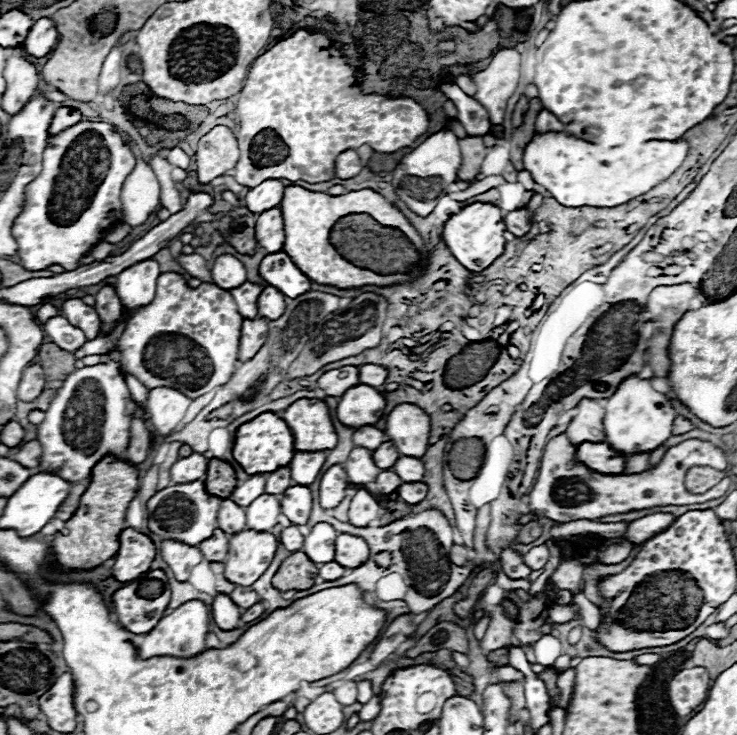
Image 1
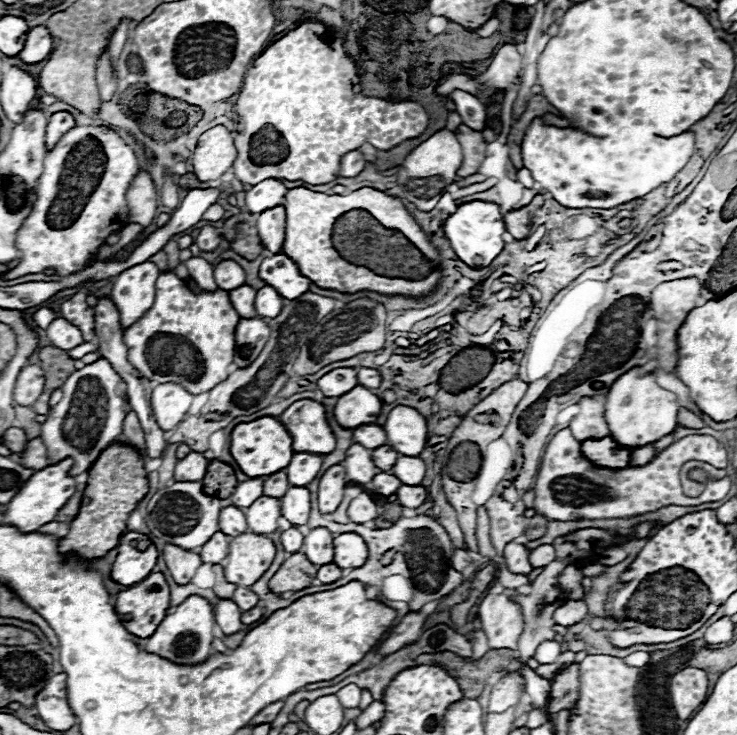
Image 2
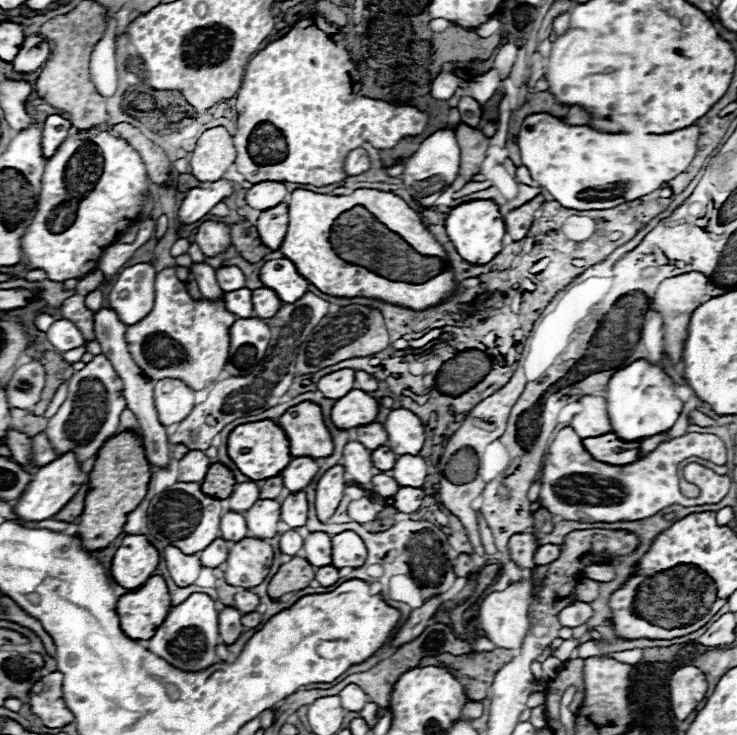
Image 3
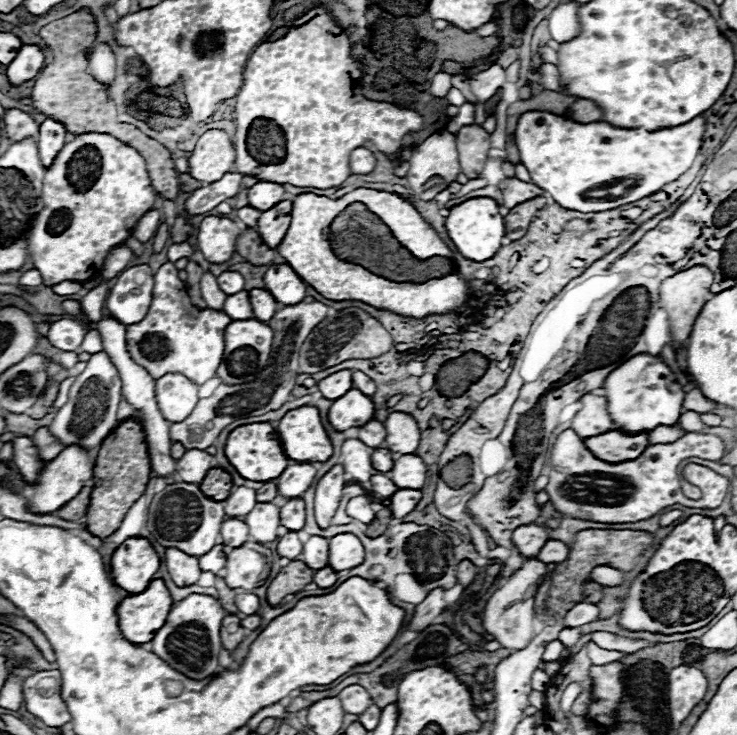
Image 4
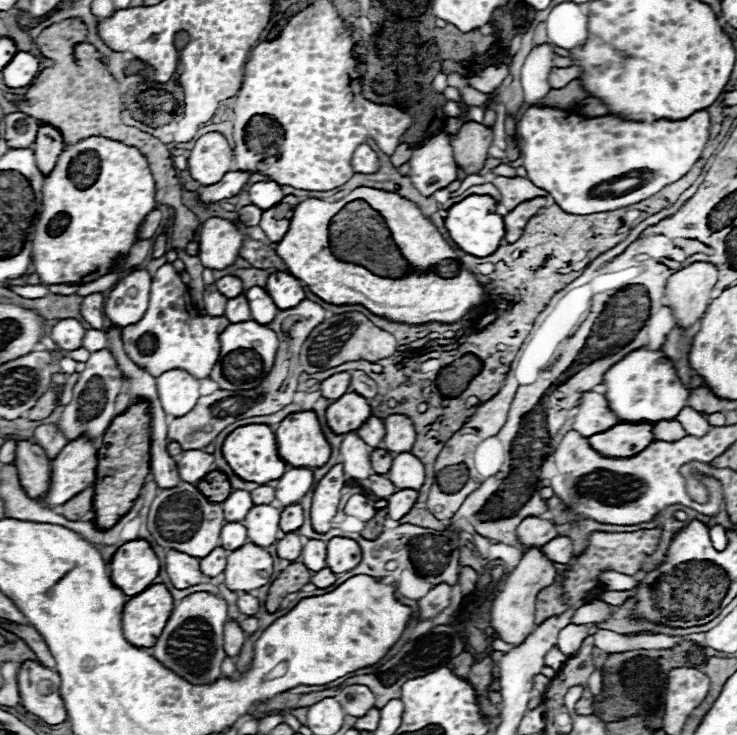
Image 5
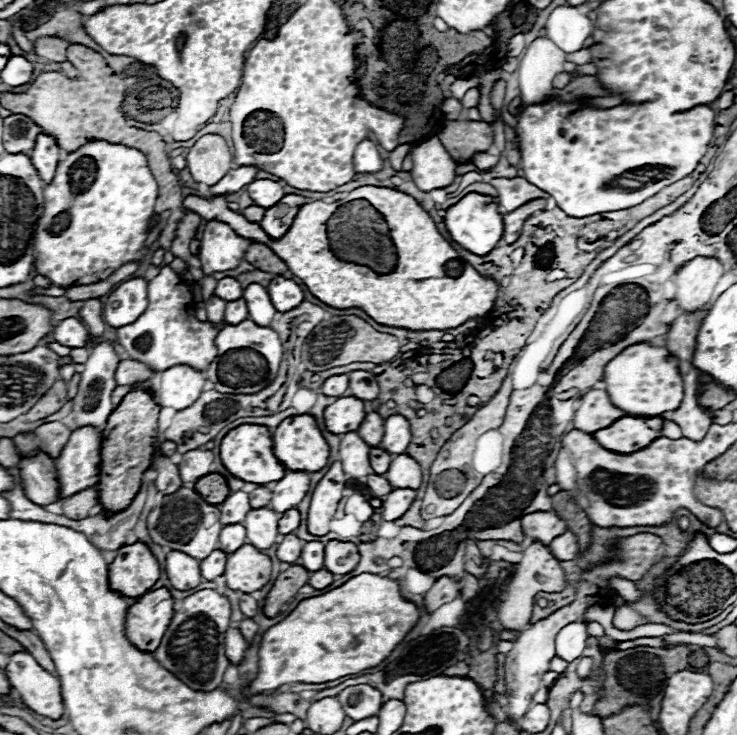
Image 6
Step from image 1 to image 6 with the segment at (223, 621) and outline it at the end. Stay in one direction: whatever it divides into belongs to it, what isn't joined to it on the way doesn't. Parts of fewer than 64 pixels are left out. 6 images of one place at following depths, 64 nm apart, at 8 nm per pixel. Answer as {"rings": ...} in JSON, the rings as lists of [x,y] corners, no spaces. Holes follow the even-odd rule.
{"rings":[[[228,628],[228,632],[226,632],[226,656],[228,656],[228,660],[238,666],[244,660],[246,648],[248,648],[248,644],[246,644],[244,636],[240,634],[240,630]]]}

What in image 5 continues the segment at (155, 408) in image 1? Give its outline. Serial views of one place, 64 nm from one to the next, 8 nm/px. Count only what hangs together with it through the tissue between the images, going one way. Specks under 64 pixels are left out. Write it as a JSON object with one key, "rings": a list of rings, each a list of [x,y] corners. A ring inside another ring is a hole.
{"rings":[[[170,370],[156,378],[158,400],[162,410],[172,416],[184,416],[200,398],[200,380],[186,370]]]}

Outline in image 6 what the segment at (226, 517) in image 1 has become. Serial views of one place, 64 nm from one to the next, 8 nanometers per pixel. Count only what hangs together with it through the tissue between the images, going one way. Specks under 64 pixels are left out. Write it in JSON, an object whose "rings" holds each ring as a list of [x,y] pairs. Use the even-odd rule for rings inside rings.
{"rings":[[[230,524],[230,526],[222,528],[222,536],[220,536],[220,550],[222,552],[232,554],[244,544],[246,544],[246,528],[242,524]]]}

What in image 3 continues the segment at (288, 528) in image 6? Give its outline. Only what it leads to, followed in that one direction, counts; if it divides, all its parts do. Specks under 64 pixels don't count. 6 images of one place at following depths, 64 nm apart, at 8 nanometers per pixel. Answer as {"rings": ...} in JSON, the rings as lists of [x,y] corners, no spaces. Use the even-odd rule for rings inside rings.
{"rings":[[[304,492],[288,494],[280,508],[280,520],[286,522],[290,528],[300,528],[306,524],[306,514],[308,514],[306,494]]]}

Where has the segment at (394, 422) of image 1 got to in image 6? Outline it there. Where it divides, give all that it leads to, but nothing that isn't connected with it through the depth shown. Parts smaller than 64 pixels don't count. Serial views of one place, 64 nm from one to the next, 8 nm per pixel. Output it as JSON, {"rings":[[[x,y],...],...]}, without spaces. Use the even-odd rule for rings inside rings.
{"rings":[[[394,414],[384,420],[384,438],[382,438],[382,450],[390,454],[404,454],[410,444],[410,424],[404,416]]]}

